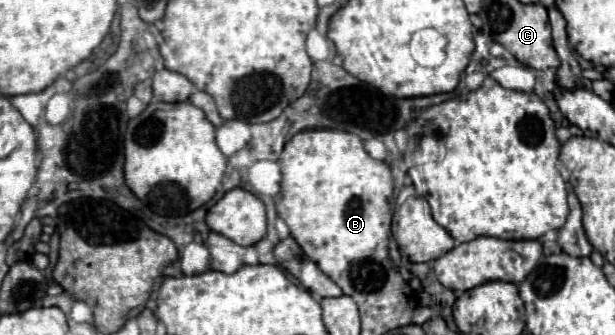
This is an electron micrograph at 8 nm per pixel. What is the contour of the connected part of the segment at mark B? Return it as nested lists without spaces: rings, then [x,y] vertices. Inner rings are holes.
[[[309,129],[297,133],[285,143],[279,157],[279,167],[283,173],[281,191],[275,197],[275,207],[279,217],[291,229],[291,237],[299,243],[303,253],[313,259],[319,269],[333,281],[341,279],[341,273],[377,251],[377,247],[389,243],[391,235],[391,195],[393,195],[393,175],[387,163],[375,161],[363,149],[363,141],[345,131],[337,129]]]

